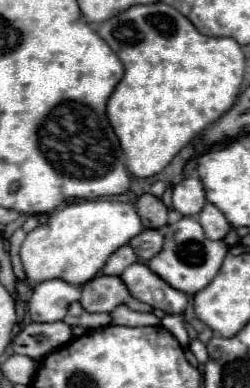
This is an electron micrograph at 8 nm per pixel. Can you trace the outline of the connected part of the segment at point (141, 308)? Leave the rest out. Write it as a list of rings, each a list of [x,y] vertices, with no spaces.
[[[97,276],[81,286],[80,303],[87,312],[113,312],[117,306],[127,304],[137,312],[153,312],[149,304],[133,298],[119,276]]]

